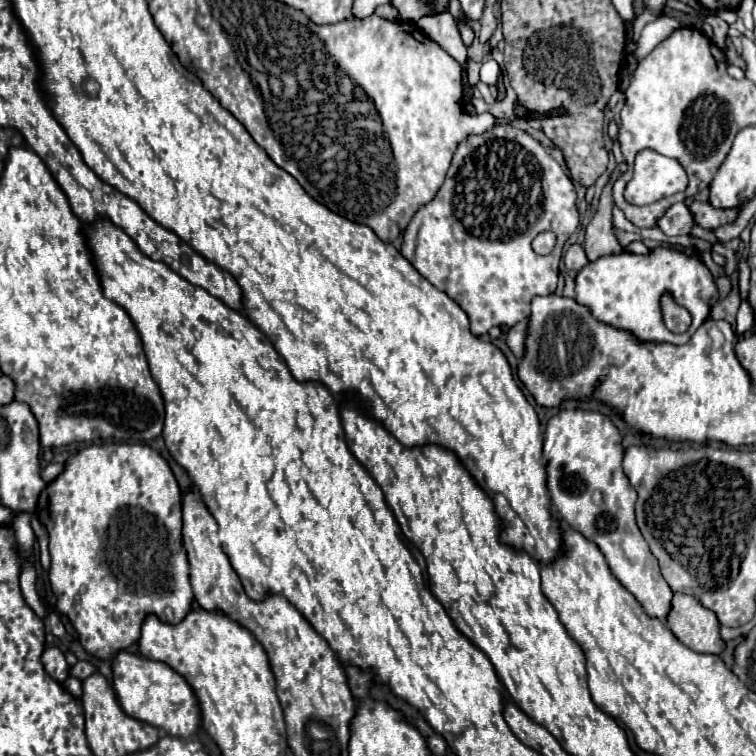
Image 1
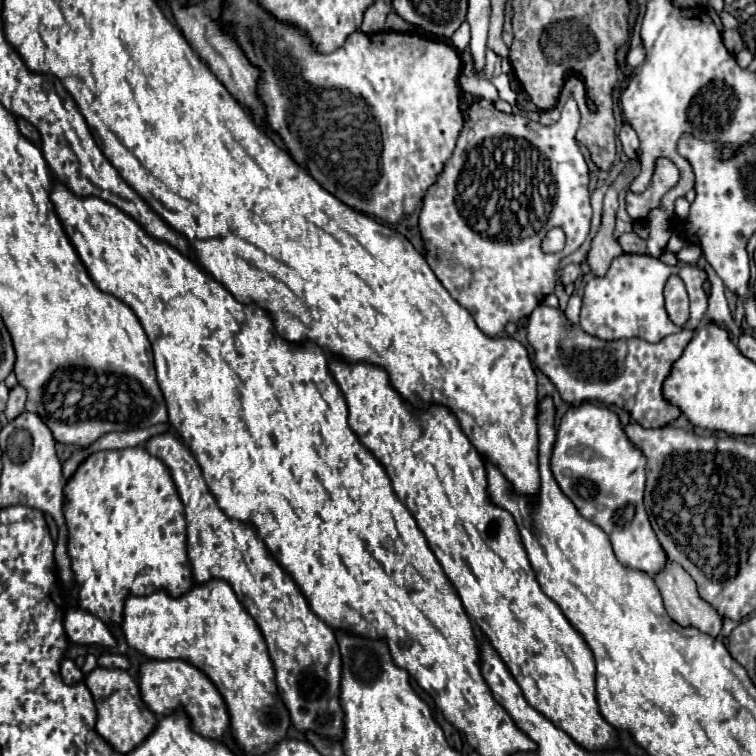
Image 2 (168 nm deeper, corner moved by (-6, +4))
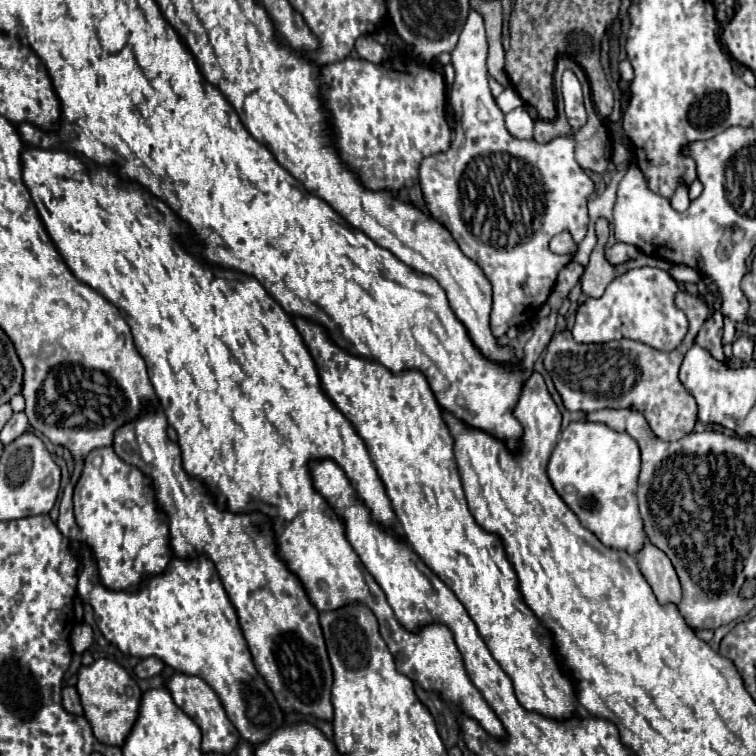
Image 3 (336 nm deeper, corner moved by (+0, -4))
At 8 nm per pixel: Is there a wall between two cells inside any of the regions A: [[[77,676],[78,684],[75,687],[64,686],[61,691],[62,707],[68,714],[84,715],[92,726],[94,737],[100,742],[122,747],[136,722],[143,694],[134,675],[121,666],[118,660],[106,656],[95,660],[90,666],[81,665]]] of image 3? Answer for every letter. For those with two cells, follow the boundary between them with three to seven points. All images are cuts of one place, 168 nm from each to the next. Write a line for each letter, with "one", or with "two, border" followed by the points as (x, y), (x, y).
A: two, border (75, 687), (80, 701), (83, 714)

